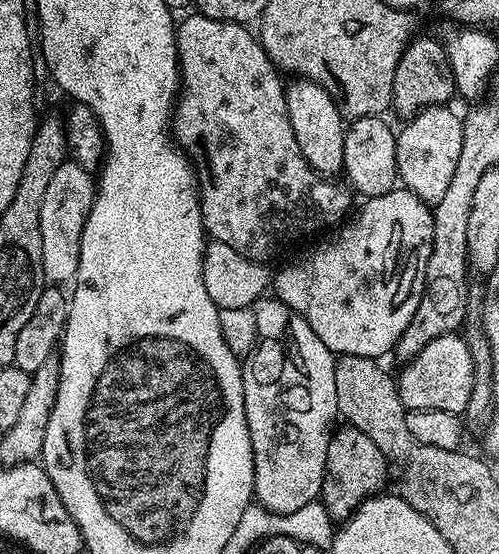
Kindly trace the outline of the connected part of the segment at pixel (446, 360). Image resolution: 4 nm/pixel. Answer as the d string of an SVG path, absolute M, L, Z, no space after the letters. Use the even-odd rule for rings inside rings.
M458 333L440 335L424 347L414 357L405 362L402 374L397 374L400 399L407 411L423 409L424 411L452 411L465 414L468 399L472 399L472 383L474 382L474 364L468 351L465 336Z

